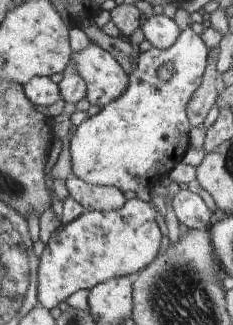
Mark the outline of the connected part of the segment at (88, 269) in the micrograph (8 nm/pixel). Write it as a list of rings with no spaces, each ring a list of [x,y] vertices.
[[[131,198],[121,208],[112,211],[90,209],[78,219],[67,223],[62,230],[52,234],[51,240],[46,243],[40,262],[40,305],[52,309],[66,301],[80,289],[94,288],[95,285],[110,281],[115,277],[134,277],[147,265],[150,265],[159,256],[162,247],[162,231],[156,221],[158,211],[151,201]]]

